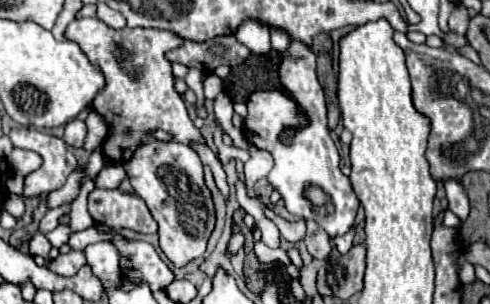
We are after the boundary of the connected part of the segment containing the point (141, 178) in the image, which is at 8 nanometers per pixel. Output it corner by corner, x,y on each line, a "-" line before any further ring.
178,142
142,144
124,164
134,192
146,202
158,222
160,248
174,266
184,266
206,250
206,242
216,224
212,194
204,182
204,170
198,154

